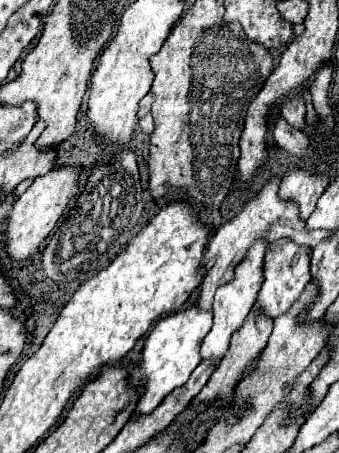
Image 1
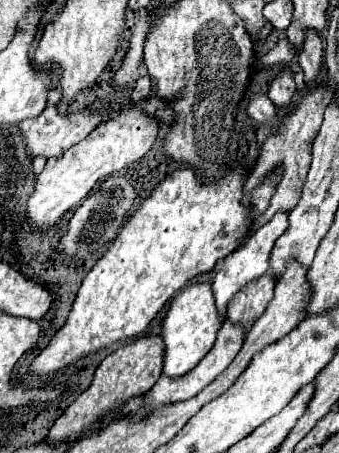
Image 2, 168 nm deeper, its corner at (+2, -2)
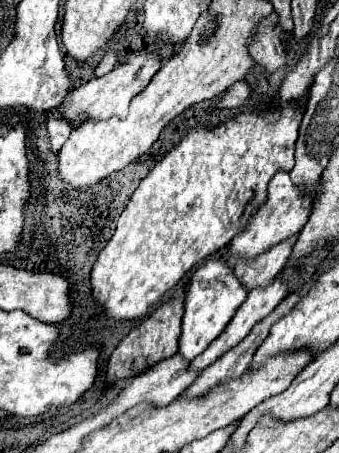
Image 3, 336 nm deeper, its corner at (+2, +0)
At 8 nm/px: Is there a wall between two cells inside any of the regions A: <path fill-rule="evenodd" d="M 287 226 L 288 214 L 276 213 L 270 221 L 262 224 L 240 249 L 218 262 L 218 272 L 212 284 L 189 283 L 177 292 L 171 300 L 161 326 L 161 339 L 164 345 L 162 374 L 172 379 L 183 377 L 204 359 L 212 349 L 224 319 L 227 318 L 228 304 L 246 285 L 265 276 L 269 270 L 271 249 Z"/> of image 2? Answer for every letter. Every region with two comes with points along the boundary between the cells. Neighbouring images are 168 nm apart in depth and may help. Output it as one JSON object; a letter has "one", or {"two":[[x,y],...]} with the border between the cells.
{"A":{"two":[[211,284],[211,293],[217,313],[223,319]]}}

